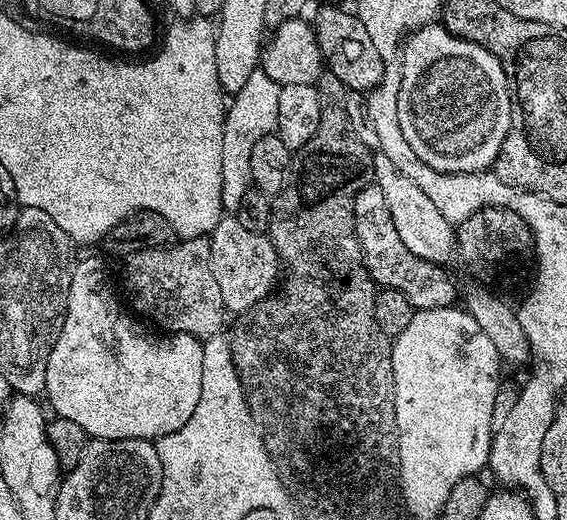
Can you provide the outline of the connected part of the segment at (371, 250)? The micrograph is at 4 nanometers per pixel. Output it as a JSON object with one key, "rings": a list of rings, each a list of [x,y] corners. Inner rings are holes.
{"rings":[[[376,183],[363,187],[353,200],[353,222],[355,235],[361,244],[363,263],[371,275],[374,286],[382,289],[401,291],[413,305],[414,310],[447,309],[458,300],[459,289],[453,286],[446,270],[439,265],[427,263],[427,259],[419,259],[403,247],[403,239],[395,231],[395,223],[391,223],[391,215],[387,211],[387,199],[383,199],[383,191],[379,191]]]}

